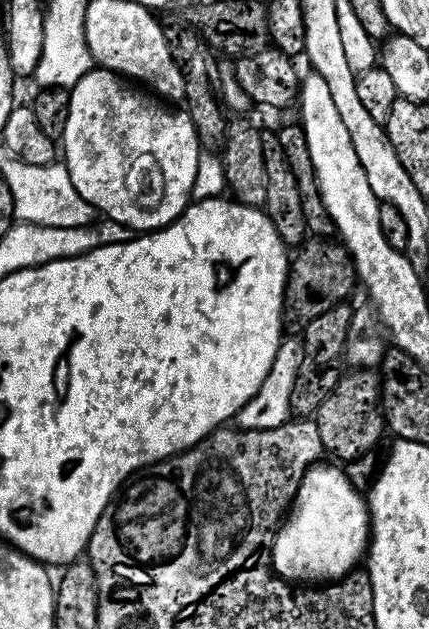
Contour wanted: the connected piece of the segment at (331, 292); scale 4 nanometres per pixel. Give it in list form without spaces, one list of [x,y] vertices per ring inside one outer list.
[[[312,236],[298,246],[297,252],[287,270],[287,286],[283,288],[283,320],[295,331],[302,331],[317,315],[346,302],[357,278],[351,252],[338,240]]]

